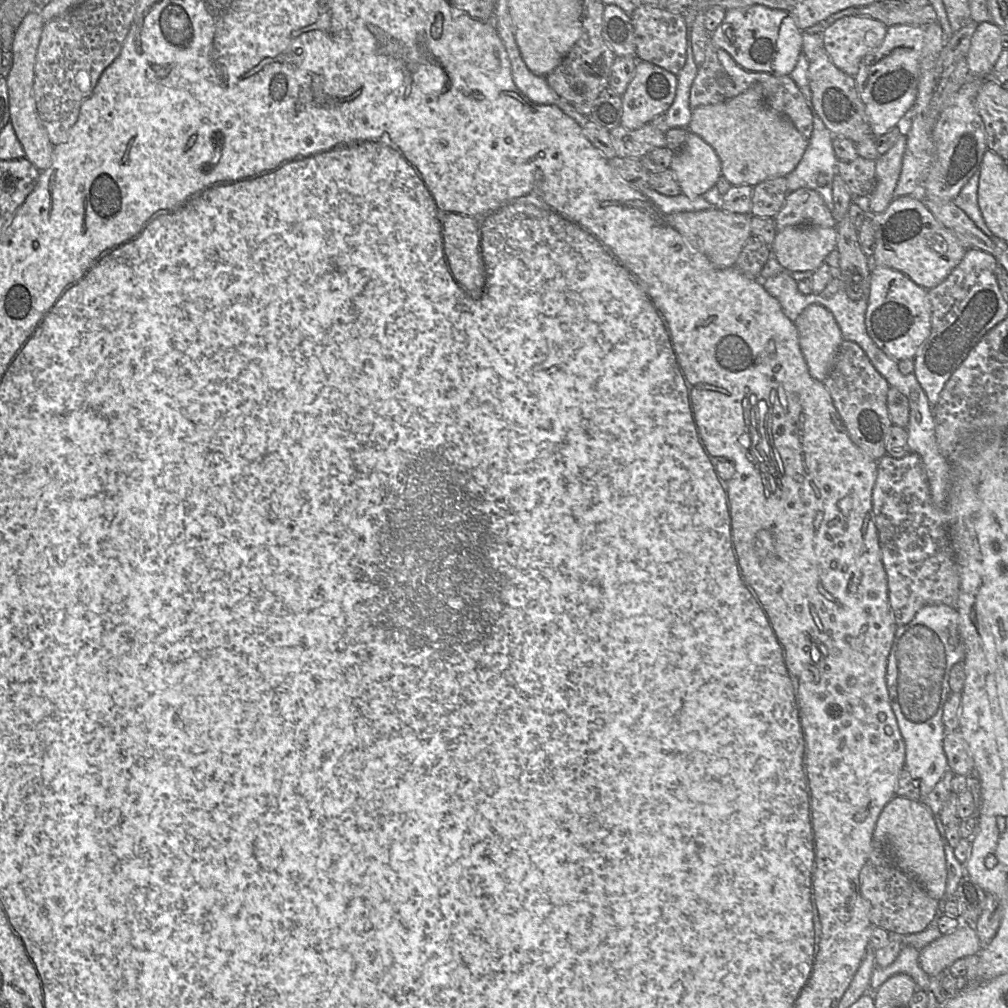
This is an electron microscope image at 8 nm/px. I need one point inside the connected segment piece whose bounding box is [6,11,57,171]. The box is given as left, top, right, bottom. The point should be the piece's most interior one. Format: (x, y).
(38, 149)

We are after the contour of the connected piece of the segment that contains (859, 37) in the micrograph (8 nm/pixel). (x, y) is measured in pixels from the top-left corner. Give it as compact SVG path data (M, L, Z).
M845 16L822 33L823 45L837 68L854 77L862 58L883 42L887 26L867 17Z

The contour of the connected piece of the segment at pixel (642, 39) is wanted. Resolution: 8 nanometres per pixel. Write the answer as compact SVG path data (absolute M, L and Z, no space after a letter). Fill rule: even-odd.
M637 2L636 8L629 16L634 27L636 58L677 75L687 58L689 30L683 15Z

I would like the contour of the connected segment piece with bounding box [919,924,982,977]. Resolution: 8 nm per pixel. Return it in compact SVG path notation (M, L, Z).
M959 925L953 932L942 934L920 949L919 965L930 977L947 970L957 959L967 958L982 950L972 926Z

